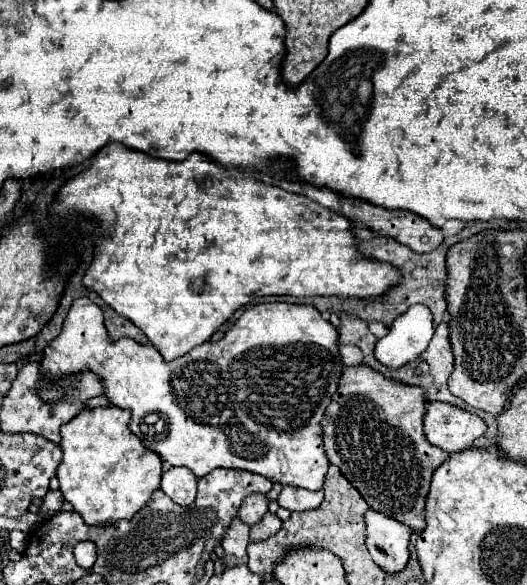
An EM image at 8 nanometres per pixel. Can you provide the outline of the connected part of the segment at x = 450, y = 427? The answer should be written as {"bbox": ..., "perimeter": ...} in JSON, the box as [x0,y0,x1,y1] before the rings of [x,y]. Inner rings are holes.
{"bbox":[424,403,486,453],"perimeter":[[[428,403],[424,433],[432,445],[448,453],[458,453],[474,447],[474,441],[486,433],[486,423],[476,413],[460,407],[448,403]]]}

